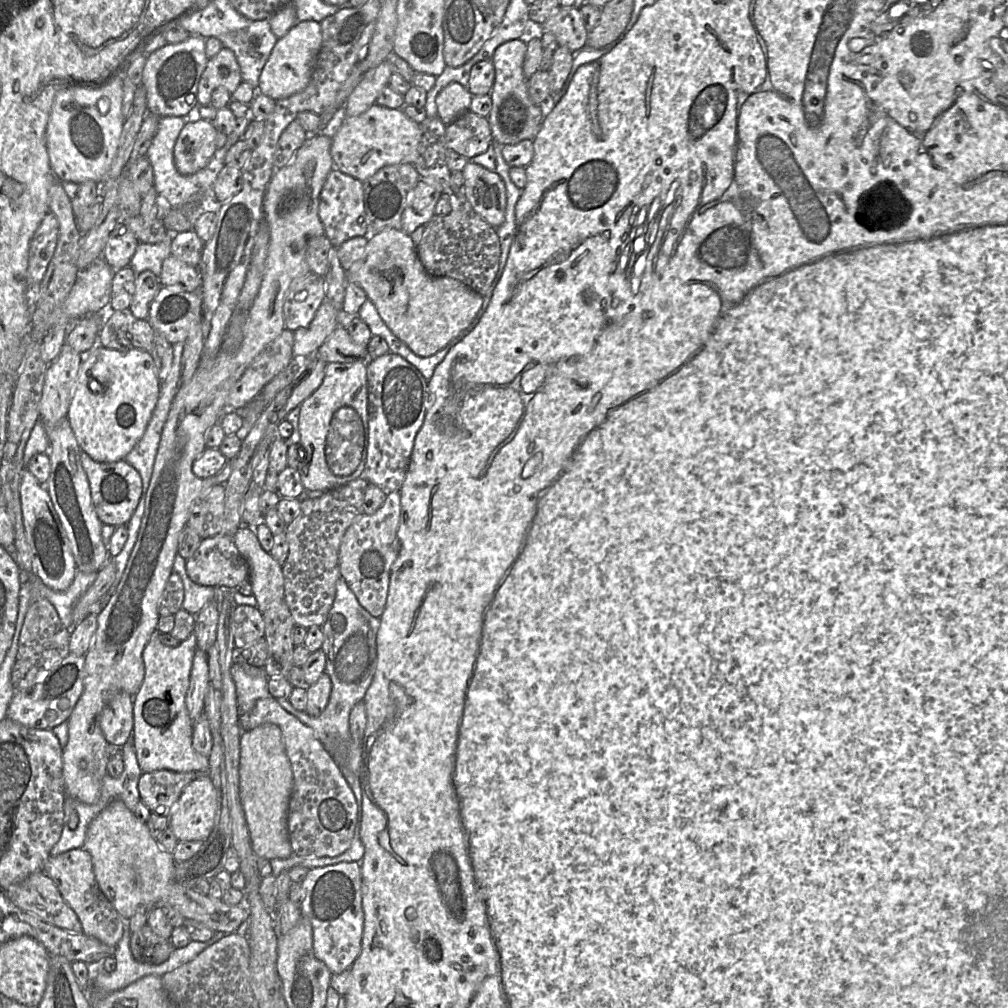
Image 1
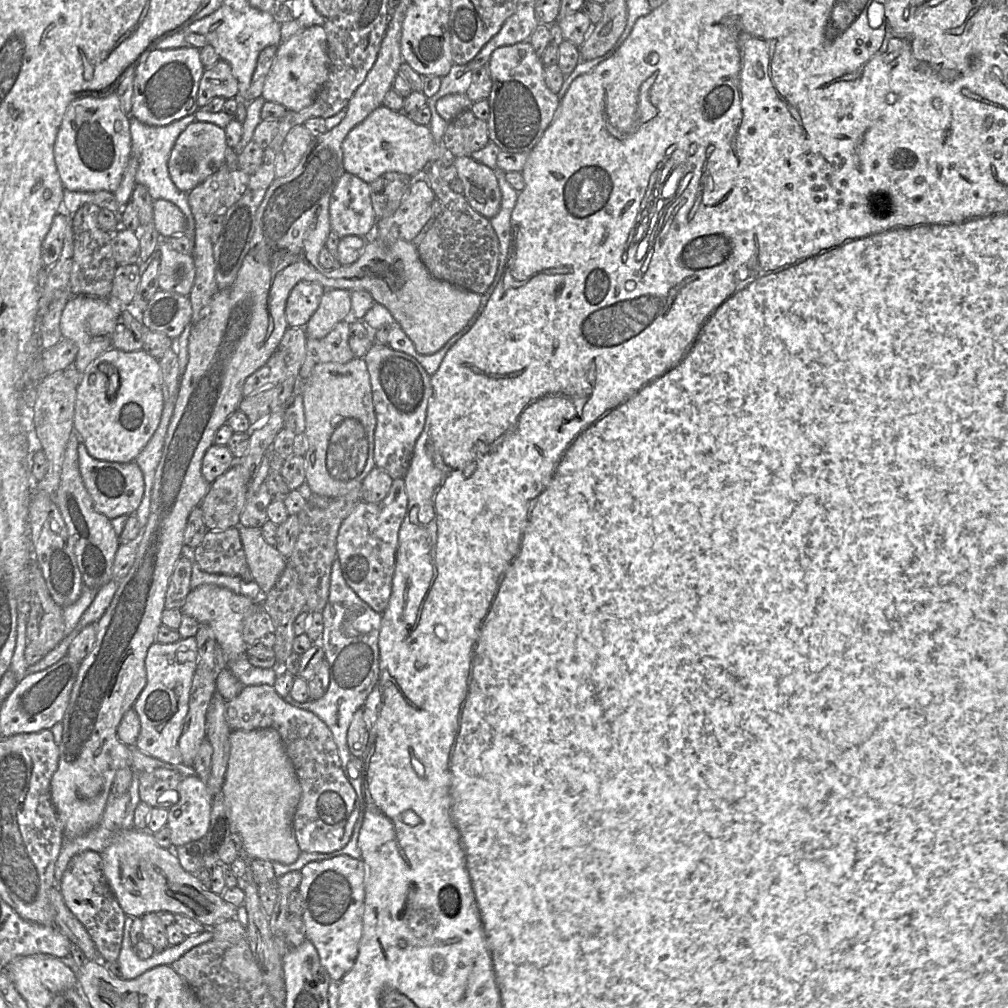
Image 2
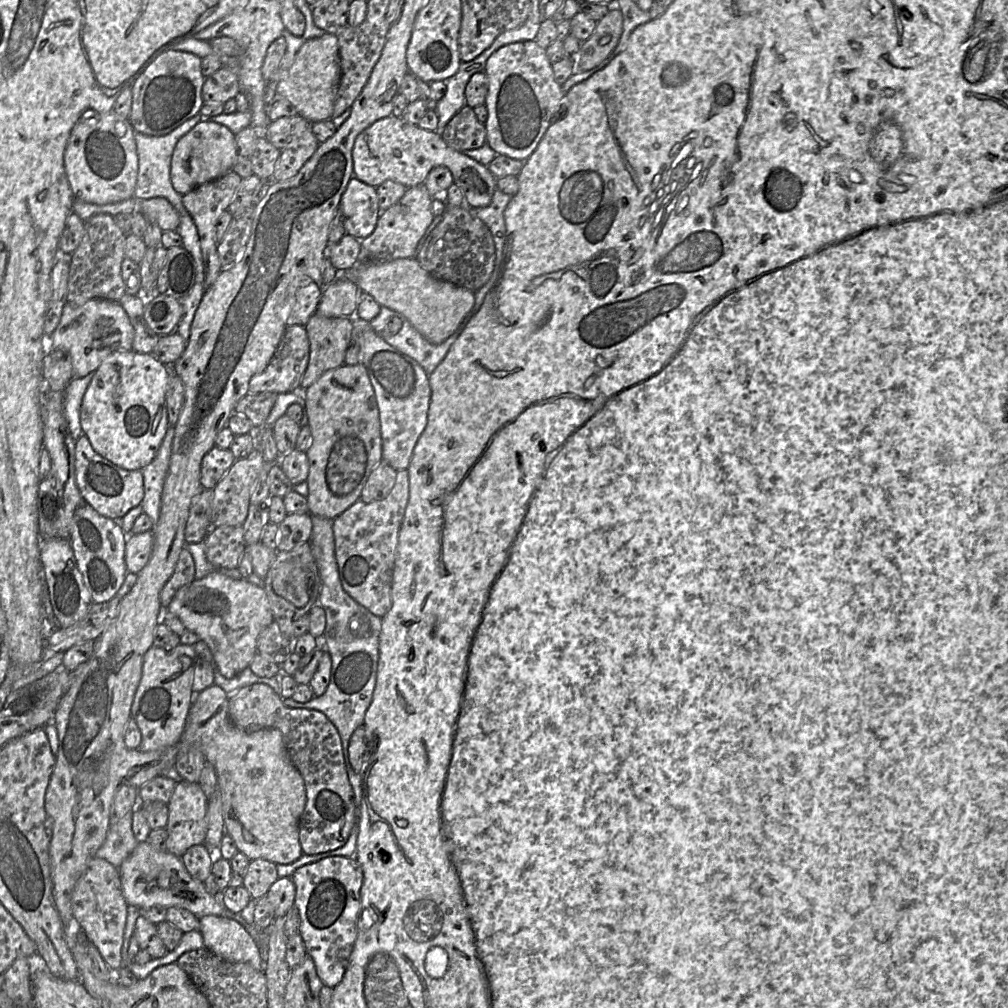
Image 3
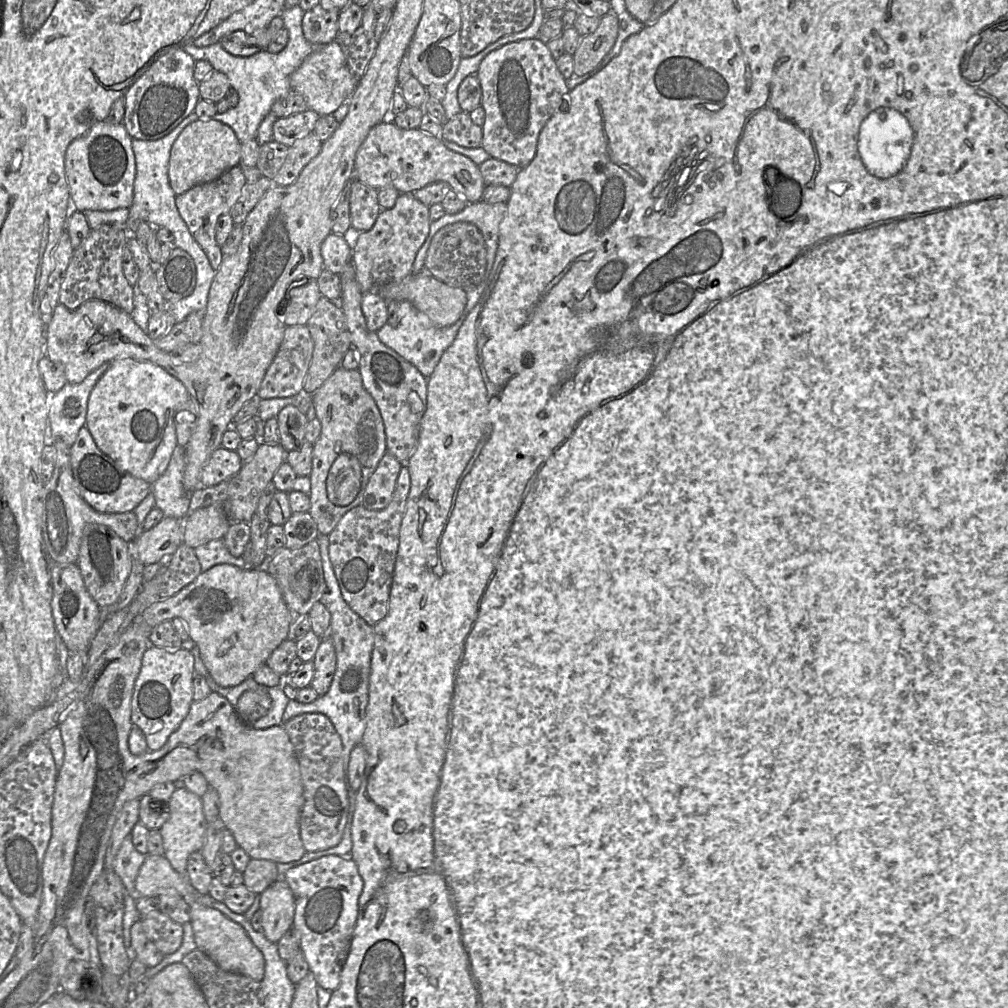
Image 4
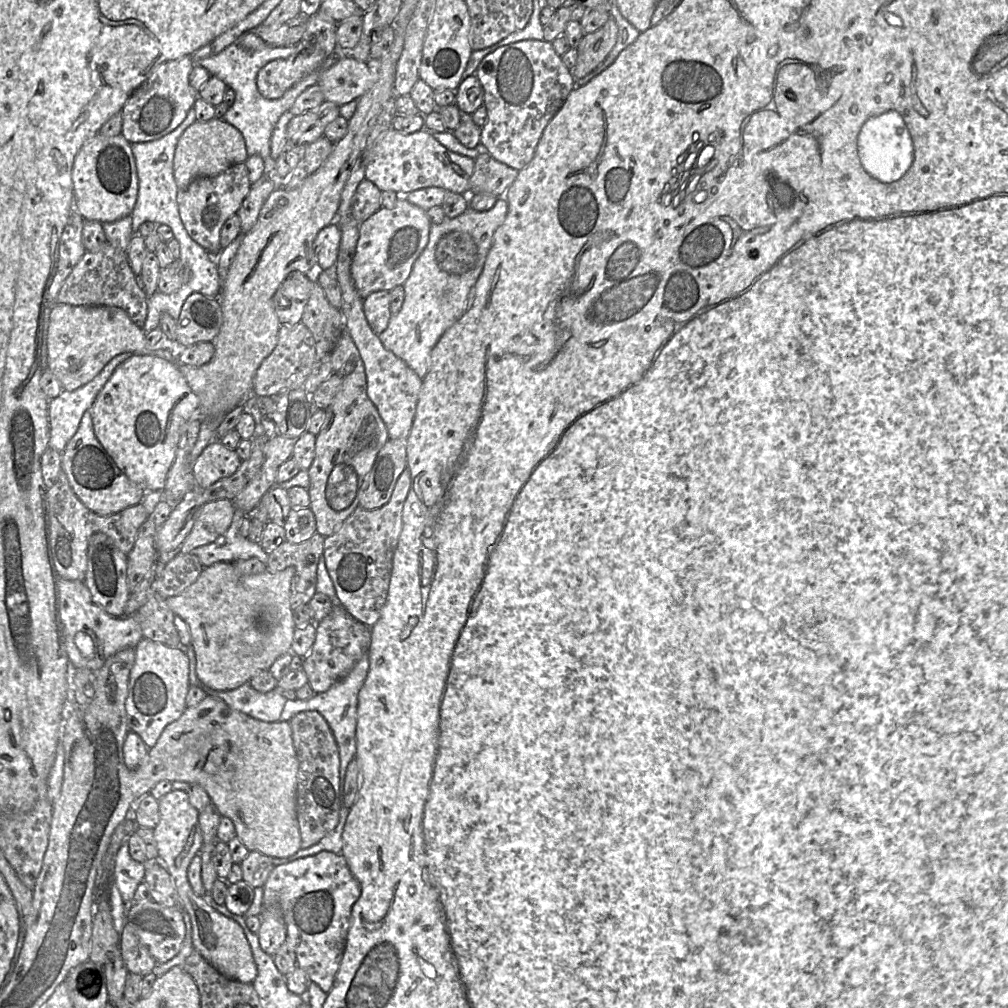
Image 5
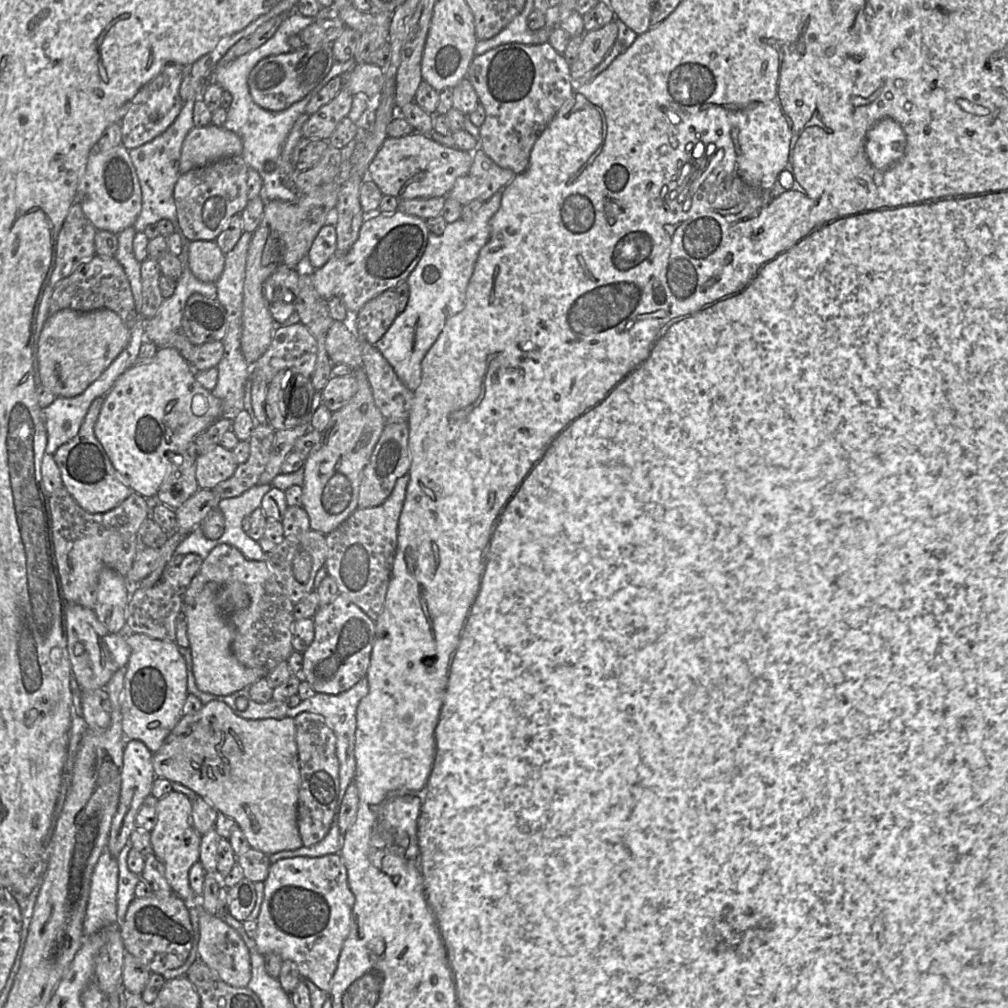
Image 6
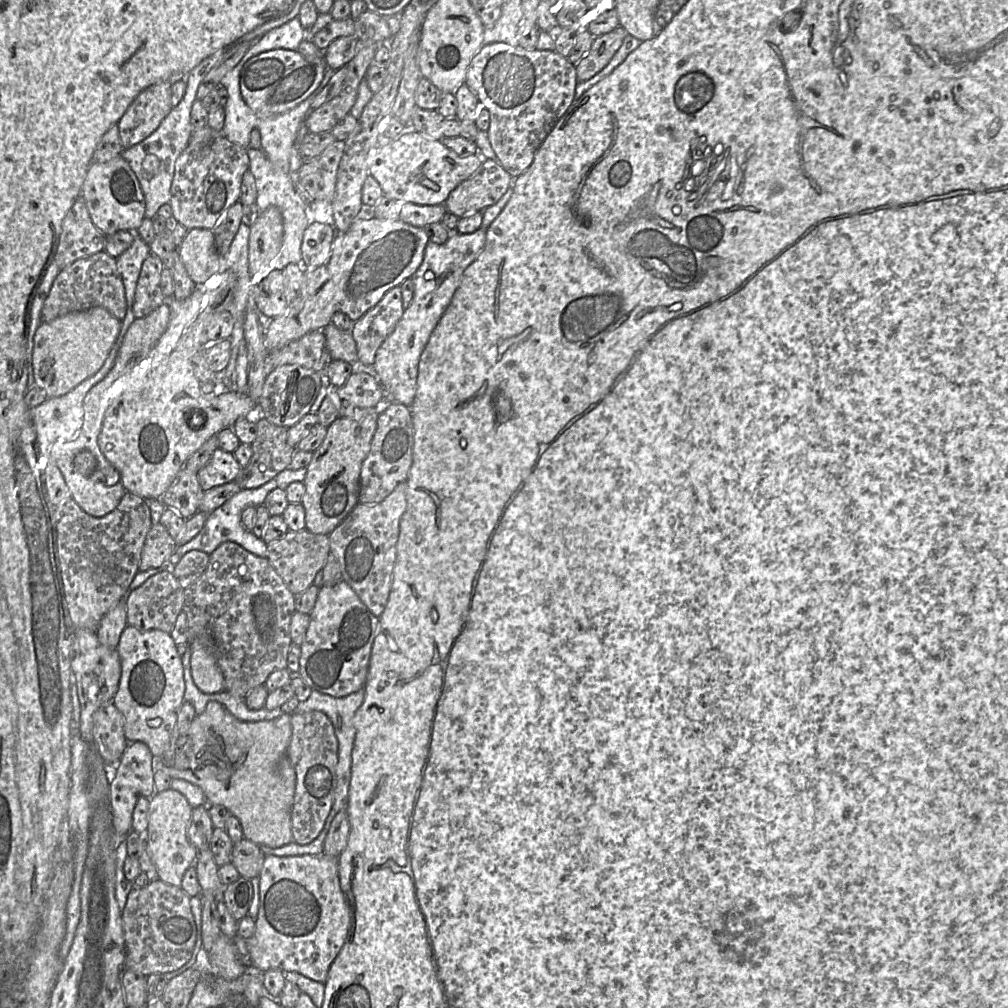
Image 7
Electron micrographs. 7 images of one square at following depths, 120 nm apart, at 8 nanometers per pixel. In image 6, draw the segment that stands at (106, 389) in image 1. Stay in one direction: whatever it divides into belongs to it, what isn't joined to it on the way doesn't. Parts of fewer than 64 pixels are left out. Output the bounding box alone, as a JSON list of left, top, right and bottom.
[94,347,223,498]

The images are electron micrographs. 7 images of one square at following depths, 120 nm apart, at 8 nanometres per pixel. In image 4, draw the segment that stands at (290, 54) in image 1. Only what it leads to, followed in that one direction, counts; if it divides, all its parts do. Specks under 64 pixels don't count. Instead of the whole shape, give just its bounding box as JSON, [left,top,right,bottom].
[290,40,357,116]

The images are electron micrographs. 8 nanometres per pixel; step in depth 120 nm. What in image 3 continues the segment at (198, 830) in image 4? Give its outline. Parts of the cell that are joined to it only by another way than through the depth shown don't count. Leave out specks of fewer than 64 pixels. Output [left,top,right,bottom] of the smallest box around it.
[167,778,208,857]

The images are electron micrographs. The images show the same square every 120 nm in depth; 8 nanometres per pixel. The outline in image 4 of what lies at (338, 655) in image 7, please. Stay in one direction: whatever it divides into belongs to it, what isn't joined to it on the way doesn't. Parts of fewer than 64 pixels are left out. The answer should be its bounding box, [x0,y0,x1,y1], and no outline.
[310,636,337,696]

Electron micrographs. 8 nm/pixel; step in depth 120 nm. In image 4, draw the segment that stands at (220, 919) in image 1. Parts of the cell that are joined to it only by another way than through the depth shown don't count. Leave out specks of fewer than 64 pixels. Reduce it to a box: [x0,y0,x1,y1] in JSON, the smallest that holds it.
[135,855,215,907]

